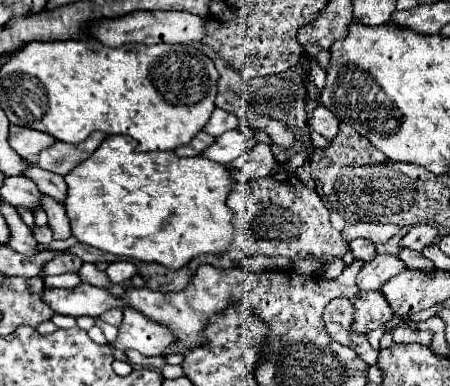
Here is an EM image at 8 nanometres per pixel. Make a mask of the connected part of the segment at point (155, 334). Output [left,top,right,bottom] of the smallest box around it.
[112,308,174,356]

